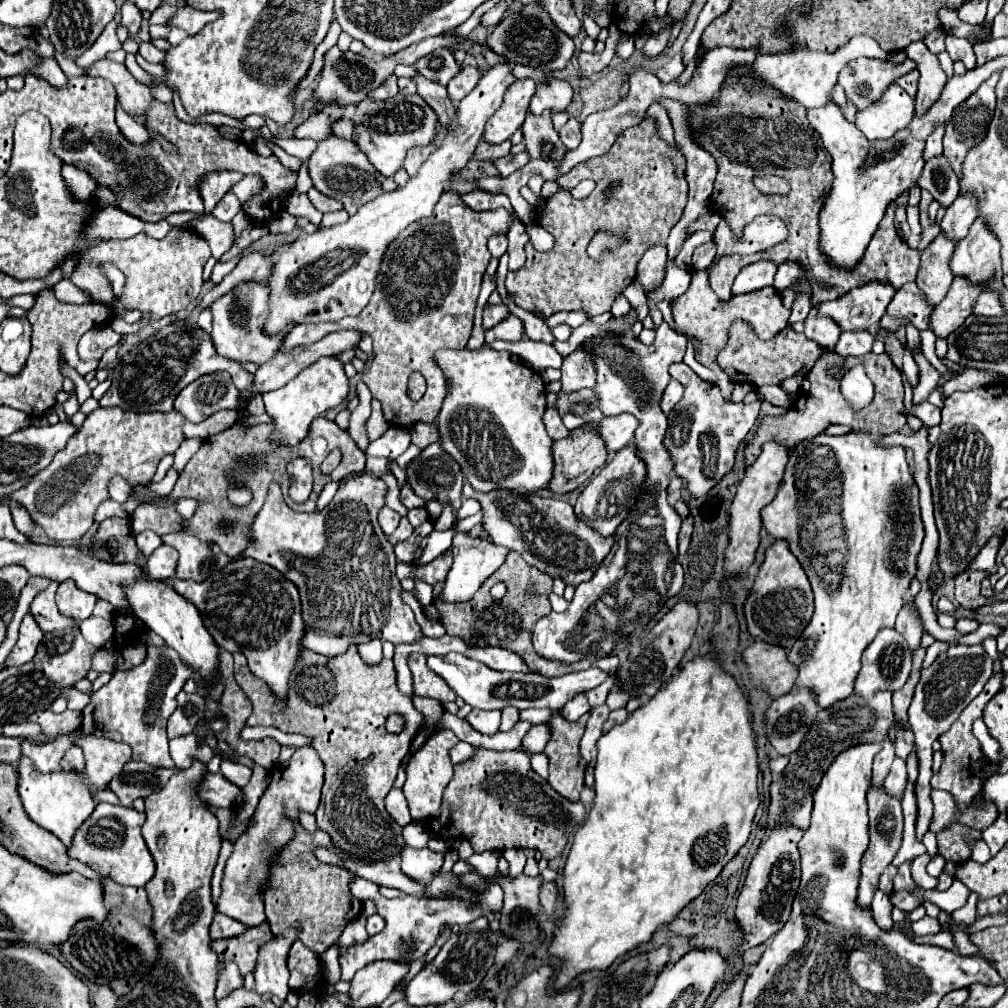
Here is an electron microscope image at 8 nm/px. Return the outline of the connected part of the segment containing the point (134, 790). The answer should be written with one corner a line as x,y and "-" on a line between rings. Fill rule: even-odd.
132,759
124,765
122,773
112,779
110,789
120,799
120,805
130,807
134,803
134,799
138,799
138,797
146,799
154,791
162,789
174,773
178,773
176,767
160,769
160,767
152,767
148,763

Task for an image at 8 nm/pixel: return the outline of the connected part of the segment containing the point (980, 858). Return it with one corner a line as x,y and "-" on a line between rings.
980,839
980,841
972,841
970,843
970,847
972,847
972,861
976,861
976,863
986,863
992,859
992,855
990,855
990,849
988,849
988,845

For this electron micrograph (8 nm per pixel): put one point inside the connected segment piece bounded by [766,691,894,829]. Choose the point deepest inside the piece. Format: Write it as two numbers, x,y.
854,721

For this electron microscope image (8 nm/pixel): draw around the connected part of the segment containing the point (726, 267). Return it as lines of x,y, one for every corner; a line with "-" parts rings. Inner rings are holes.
732,255
720,259
718,265
710,271
710,287
720,301
728,301
732,297
732,283
742,267
744,267
744,257

